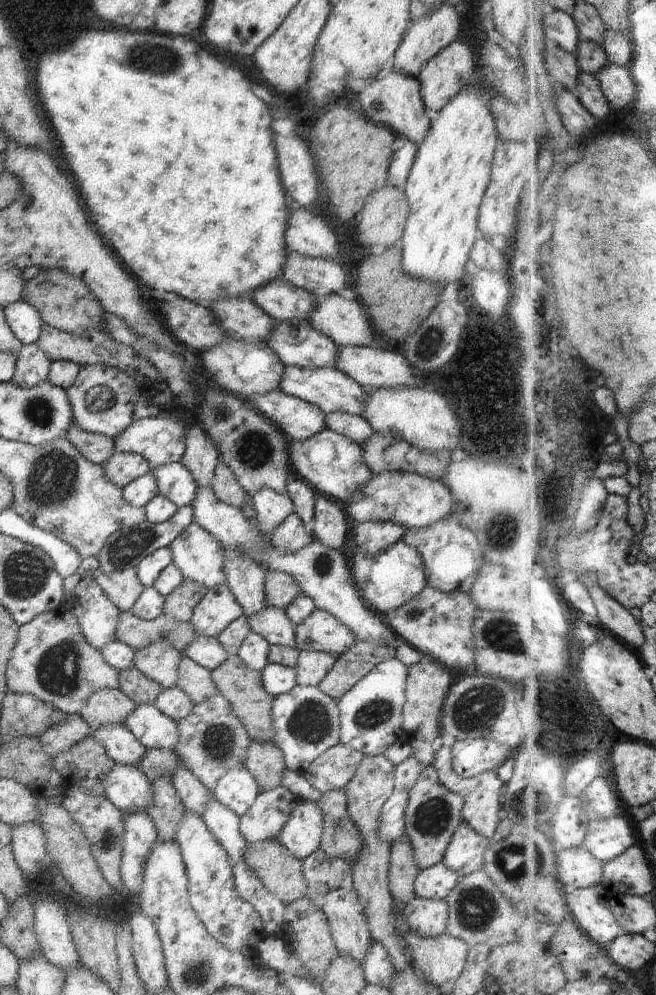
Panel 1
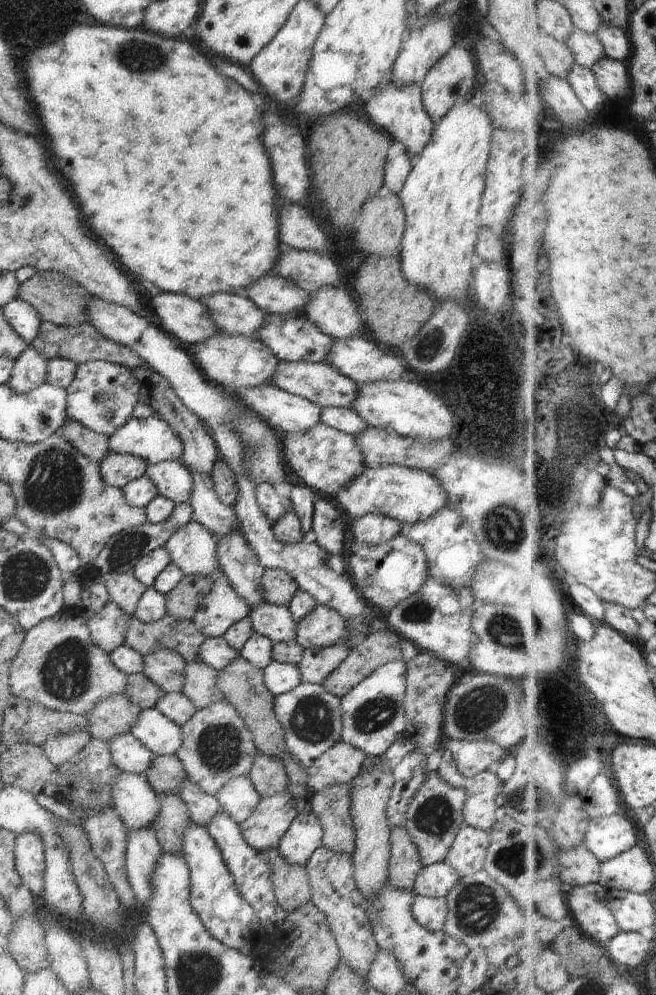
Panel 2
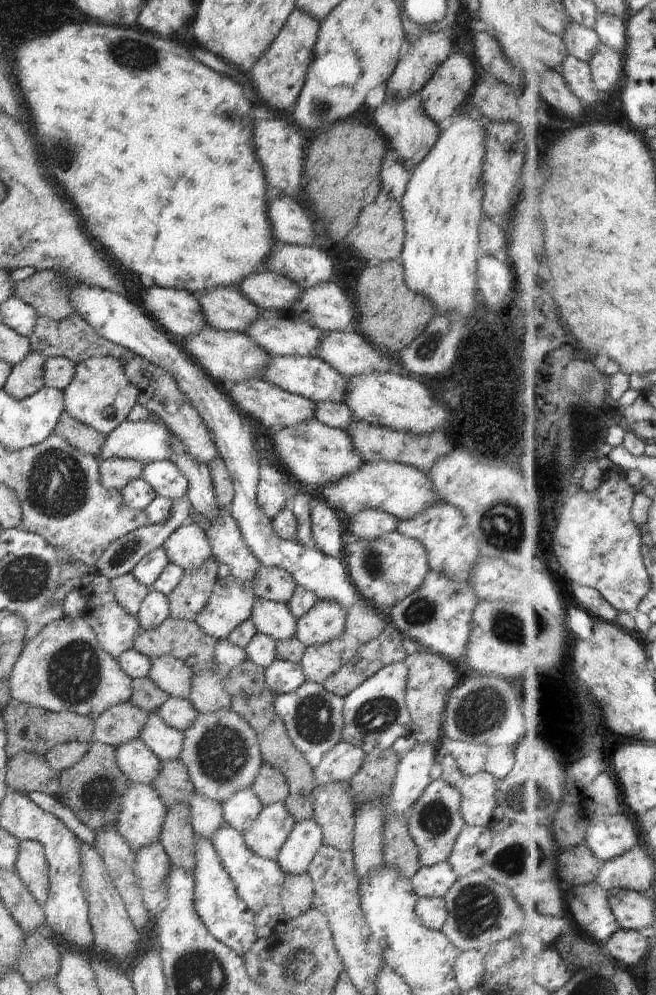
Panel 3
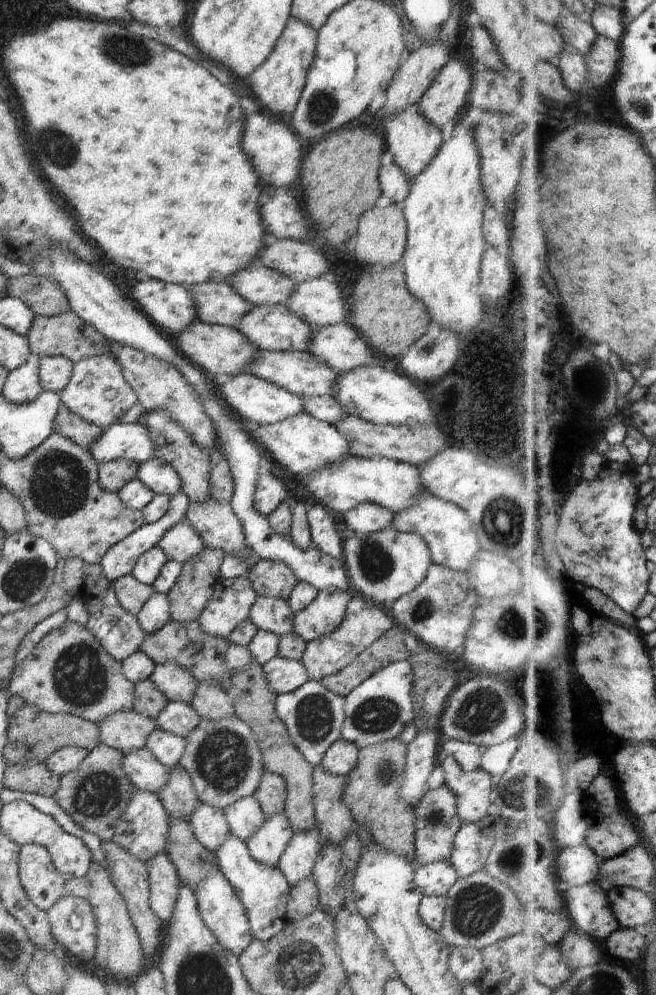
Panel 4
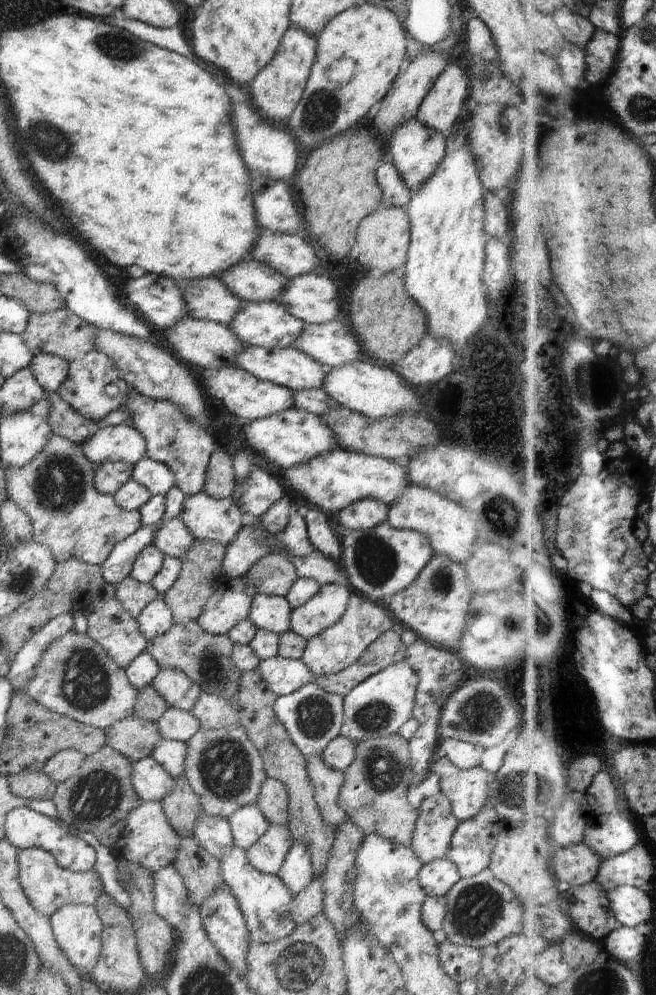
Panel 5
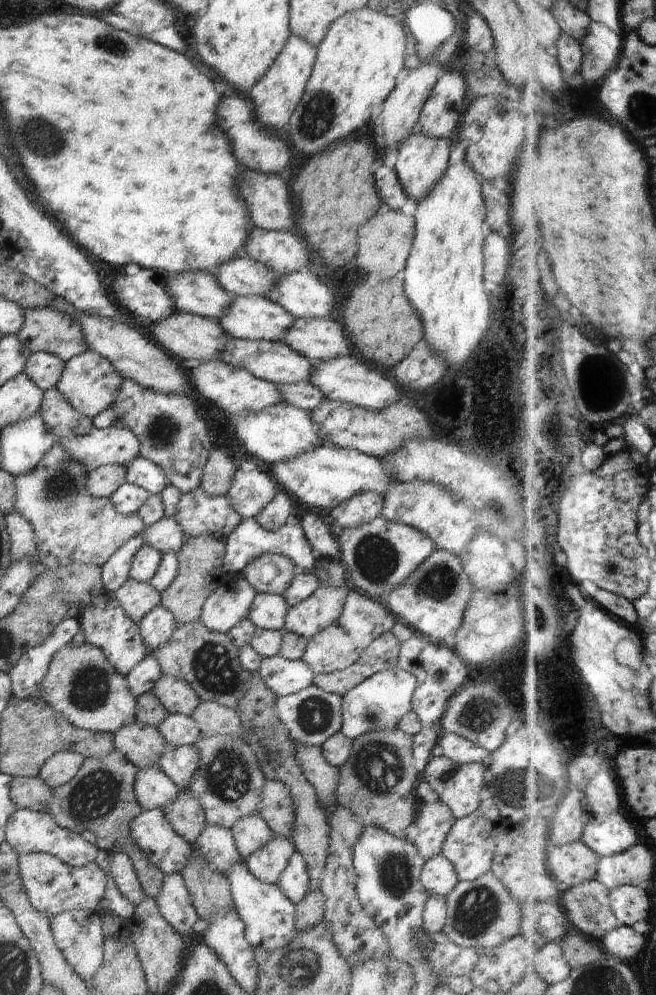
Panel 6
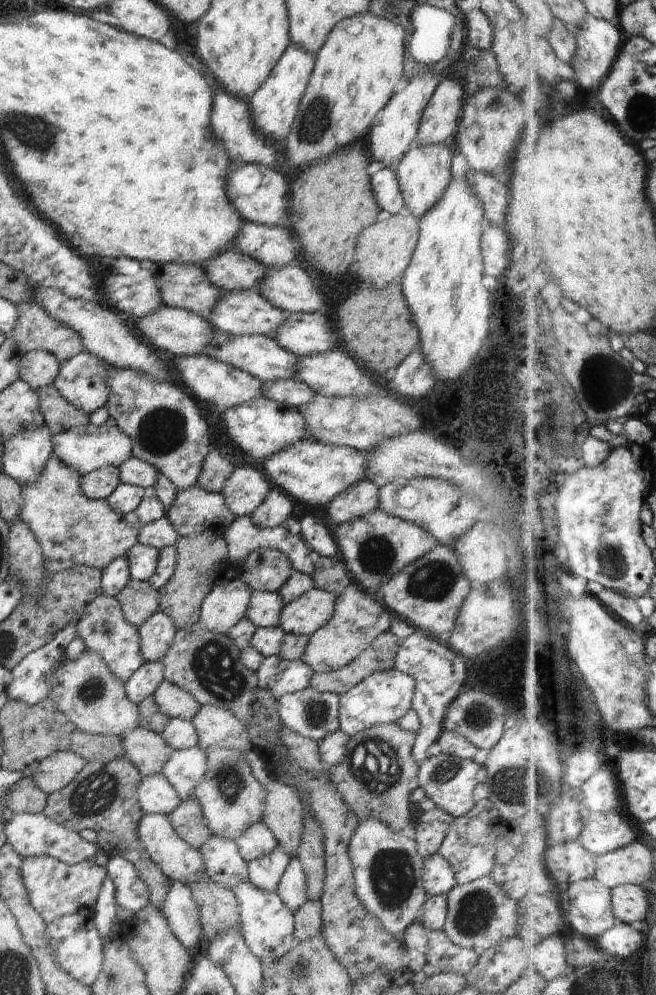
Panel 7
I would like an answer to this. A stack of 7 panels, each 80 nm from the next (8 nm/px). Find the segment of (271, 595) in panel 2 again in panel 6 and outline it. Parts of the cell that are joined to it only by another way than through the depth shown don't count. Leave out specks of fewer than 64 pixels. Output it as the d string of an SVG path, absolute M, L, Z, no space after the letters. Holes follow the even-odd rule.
M264 553L244 567L242 576L257 593L283 595L291 585L296 570L295 564L283 554Z

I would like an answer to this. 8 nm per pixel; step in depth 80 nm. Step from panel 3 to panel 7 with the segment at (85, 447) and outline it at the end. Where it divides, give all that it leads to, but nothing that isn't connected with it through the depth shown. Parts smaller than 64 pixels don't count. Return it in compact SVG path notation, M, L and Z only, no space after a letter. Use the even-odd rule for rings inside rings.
M54 385L39 388L36 392L44 422L52 435L66 429L85 427L89 423L89 415L72 406Z

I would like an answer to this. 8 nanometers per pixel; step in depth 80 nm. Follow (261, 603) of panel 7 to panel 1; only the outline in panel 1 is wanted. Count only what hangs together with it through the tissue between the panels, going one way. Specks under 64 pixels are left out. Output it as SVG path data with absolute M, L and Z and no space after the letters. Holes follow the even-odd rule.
M264 607L248 618L251 632L263 636L271 645L296 647L296 625L288 618L285 609Z

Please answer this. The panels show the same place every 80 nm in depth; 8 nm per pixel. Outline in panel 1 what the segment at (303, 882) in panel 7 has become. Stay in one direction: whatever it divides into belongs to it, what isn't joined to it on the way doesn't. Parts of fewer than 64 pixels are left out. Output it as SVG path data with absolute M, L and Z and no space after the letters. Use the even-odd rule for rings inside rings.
M298 800L277 841L298 860L320 849L323 814L315 802Z

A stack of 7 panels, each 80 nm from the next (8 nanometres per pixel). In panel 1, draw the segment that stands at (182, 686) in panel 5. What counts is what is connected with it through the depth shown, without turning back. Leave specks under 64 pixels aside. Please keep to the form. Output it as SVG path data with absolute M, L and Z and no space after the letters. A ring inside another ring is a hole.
M158 641L133 651L134 667L164 689L177 686L182 654L167 641Z

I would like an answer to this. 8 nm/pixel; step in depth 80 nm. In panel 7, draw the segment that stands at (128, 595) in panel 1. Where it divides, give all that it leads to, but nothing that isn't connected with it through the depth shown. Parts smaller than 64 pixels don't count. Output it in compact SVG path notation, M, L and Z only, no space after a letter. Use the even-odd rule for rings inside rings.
M131 579L116 598L121 604L124 618L136 628L159 611L159 591L149 581Z

